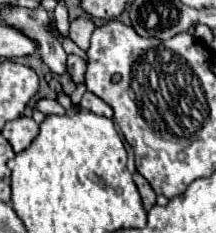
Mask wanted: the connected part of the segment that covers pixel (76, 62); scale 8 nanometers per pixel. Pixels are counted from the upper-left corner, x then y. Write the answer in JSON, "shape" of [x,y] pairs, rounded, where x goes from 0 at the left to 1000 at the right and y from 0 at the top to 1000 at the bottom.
{"shape":[[[343,232],[315,240],[315,309],[324,309],[324,326],[352,361],[380,361],[389,309],[398,309],[398,266],[370,240],[343,240]]]}

